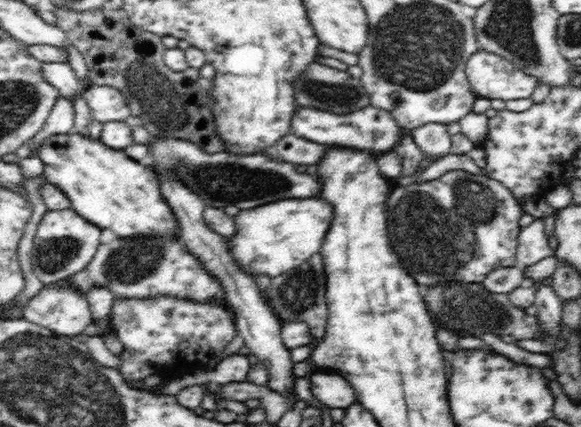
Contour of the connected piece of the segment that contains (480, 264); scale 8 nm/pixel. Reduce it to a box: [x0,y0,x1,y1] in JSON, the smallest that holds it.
[387,170,525,286]

